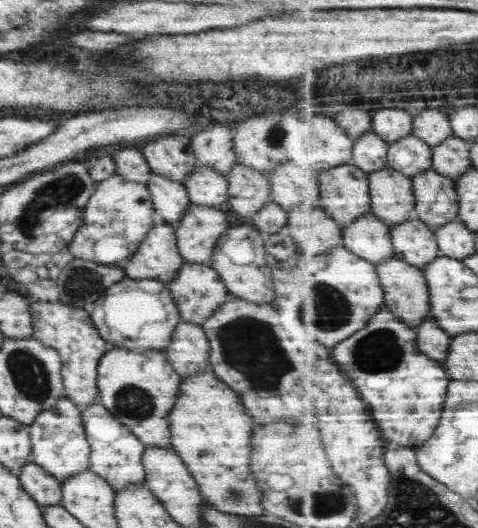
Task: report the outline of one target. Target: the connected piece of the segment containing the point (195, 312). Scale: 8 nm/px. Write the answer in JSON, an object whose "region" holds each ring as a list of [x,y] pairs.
{"region":[[[184,262],[167,287],[180,318],[191,324],[203,324],[229,297],[218,272],[202,264]]]}

